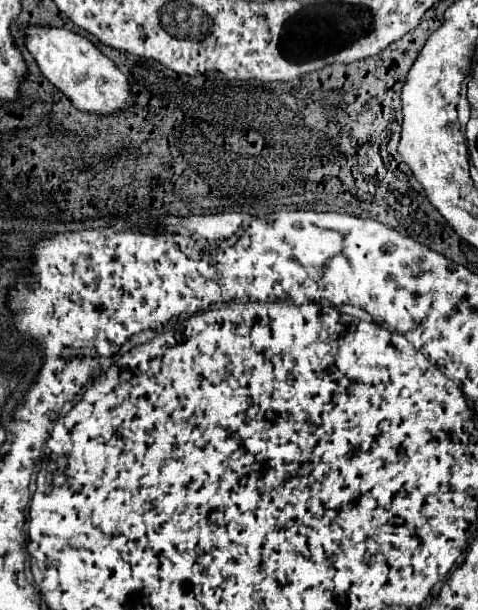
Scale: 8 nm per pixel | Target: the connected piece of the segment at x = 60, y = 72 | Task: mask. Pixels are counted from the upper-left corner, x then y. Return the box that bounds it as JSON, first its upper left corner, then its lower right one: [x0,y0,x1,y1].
[23,26,131,114]

